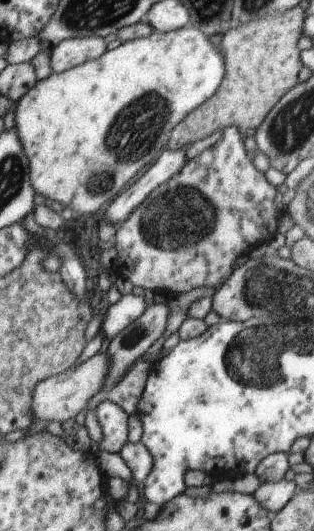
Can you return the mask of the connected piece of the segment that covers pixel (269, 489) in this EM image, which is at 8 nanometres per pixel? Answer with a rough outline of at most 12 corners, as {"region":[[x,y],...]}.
{"region":[[290,478],[262,482],[253,497],[272,515],[296,490]]}

